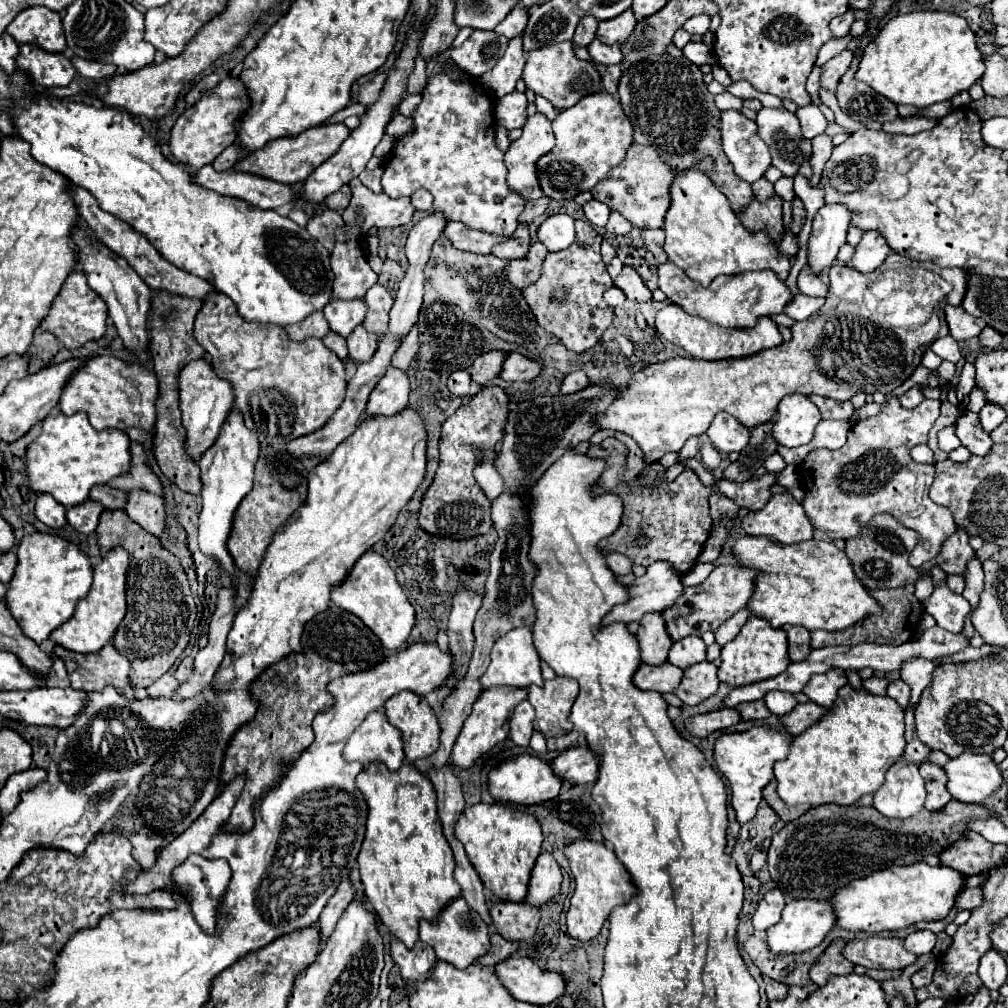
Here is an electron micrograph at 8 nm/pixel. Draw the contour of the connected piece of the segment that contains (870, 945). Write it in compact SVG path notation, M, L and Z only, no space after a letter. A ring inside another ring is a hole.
M871 936L847 942L845 956L853 964L883 970L903 970L905 966L917 960L915 954L903 948L903 938L883 938L883 936Z

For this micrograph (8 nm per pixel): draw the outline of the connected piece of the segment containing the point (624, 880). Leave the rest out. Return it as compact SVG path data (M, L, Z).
M587 838L571 840L569 844L565 844L565 856L575 878L575 892L571 896L571 906L567 912L567 928L573 938L587 942L599 934L601 926L615 906L623 906L635 896L635 886L631 884L623 864L615 858L613 850L603 842L593 842Z

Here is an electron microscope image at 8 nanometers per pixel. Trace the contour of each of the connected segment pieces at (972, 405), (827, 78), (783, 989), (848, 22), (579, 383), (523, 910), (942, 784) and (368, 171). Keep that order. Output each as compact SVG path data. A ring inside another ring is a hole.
M973 388L969 394L969 406L967 408L973 412L979 412L983 408L983 404L985 404L985 396L981 396L979 388Z
M843 50L841 54L837 54L835 58L831 58L825 66L823 66L823 74L821 74L821 86L829 88L835 92L835 86L839 82L839 78L847 72L851 60L855 58L853 50Z
M763 976L763 980L765 980L765 986L767 986L769 1002L771 1000L785 1000L785 996L787 996L787 986L785 984L779 984L775 980L767 980L767 976Z
M849 8L845 14L841 14L841 16L837 16L837 18L831 20L831 32L833 32L835 38L845 36L851 30L851 26L855 22L855 14L857 14L857 10Z
M577 370L577 372L571 372L565 376L563 384L561 384L561 394L569 394L569 392L579 392L583 390L585 386L589 384L587 376L583 370Z
M499 902L491 908L491 918L501 936L521 942L535 936L539 908L527 902Z
M921 762L919 772L925 778L925 786L927 786L925 808L927 810L941 810L951 800L951 794L947 792L945 770L941 766L937 766L937 764Z
M373 156L373 158L369 160L369 164L367 164L367 168L359 174L359 180L361 180L367 188L371 188L373 192L381 194L381 192L383 192L381 176L383 176L383 164L381 164L381 160L379 160L377 156Z

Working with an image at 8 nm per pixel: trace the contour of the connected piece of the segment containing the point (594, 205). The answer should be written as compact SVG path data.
M597 200L587 202L587 204L583 206L583 210L585 210L587 220L589 220L593 226L601 226L601 228L607 224L609 214L611 214L611 208L609 208L607 204L603 204L603 202L597 202Z

